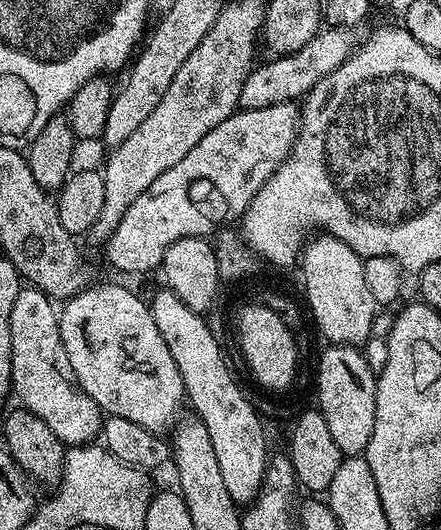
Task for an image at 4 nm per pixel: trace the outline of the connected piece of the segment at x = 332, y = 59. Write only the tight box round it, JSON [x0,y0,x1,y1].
[239,27,356,111]

